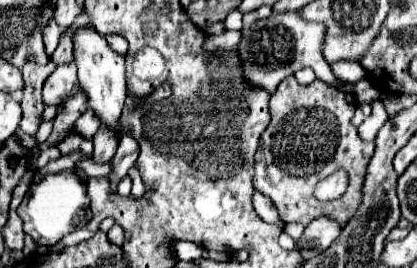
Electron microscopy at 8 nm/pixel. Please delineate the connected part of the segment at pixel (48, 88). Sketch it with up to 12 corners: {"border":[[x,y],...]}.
{"border":[[73,62],[57,66],[43,84],[43,102],[59,106],[79,88]]}

